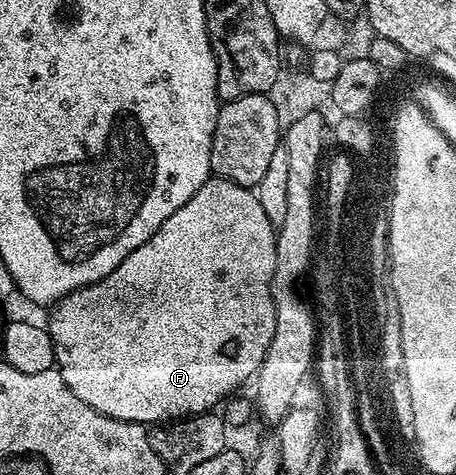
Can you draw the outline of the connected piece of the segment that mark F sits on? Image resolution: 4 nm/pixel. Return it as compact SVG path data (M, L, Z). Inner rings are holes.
M212 176L185 203L185 207L177 207L161 227L137 251L128 255L109 276L97 283L87 285L83 289L65 295L55 302L51 313L49 332L55 348L55 364L60 375L65 379L69 391L77 395L77 399L85 399L89 407L122 421L140 423L166 423L182 419L197 413L214 410L220 403L226 402L243 384L256 376L265 359L265 351L269 351L269 343L273 343L273 327L275 326L275 308L271 298L273 283L273 267L275 266L275 234L276 226L271 224L269 215L261 203L257 203L254 192L248 186L226 181L224 177Z

